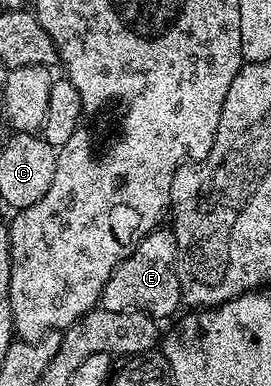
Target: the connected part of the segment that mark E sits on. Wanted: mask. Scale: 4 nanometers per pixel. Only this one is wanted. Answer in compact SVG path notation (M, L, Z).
M159 226L142 238L139 246L135 246L132 254L117 265L111 278L107 278L99 304L112 312L145 312L154 318L169 316L177 307L182 307L177 277L177 243L172 230Z

